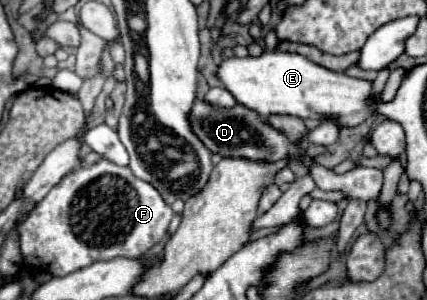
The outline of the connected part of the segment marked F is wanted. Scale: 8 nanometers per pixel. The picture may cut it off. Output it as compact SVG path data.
M100 160L94 166L76 168L72 174L64 176L28 214L28 218L20 222L20 254L28 266L44 268L52 276L66 276L84 266L90 266L92 262L112 260L116 256L142 256L150 246L162 240L162 236L168 232L172 216L172 208L164 202L164 198L160 198L160 192L152 184L136 178L132 170L124 166Z

